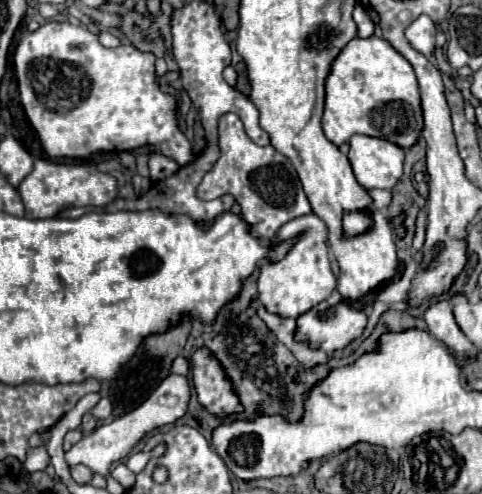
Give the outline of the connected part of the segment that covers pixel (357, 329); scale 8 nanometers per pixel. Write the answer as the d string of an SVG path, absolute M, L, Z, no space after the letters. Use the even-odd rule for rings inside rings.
M340 302L334 306L334 312L332 308L324 312L324 304L320 304L296 320L294 340L308 342L310 348L334 352L344 350L352 340L362 336L364 328L366 314L362 310Z

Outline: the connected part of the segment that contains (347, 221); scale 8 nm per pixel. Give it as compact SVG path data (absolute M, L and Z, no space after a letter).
M370 210L344 212L344 218L342 218L344 238L352 238L352 236L358 236L358 234L364 234L372 226L374 226L374 222L372 222L372 212Z

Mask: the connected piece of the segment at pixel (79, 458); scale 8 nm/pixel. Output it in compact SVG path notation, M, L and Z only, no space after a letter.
M170 374L150 394L150 398L142 406L138 406L134 412L128 412L128 414L116 418L110 424L102 424L90 436L84 436L78 444L74 444L68 452L64 452L66 464L68 466L84 464L84 466L92 468L96 474L100 474L100 476L106 478L108 472L110 472L110 464L112 462L118 462L120 458L124 458L146 432L150 432L154 428L160 428L164 424L174 424L180 416L184 416L184 412L188 408L188 400L190 400L190 386L188 386L186 378L184 376Z

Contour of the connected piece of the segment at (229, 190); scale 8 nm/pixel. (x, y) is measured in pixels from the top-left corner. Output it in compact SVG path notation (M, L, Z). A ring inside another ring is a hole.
M226 114L218 124L220 132L220 158L210 172L202 178L196 196L202 200L214 200L224 194L232 194L242 206L244 220L252 226L254 236L268 242L276 236L278 228L286 222L310 214L310 202L298 182L298 174L290 160L272 146L254 144L244 132L242 120L236 114ZM286 170L286 172L284 172Z

